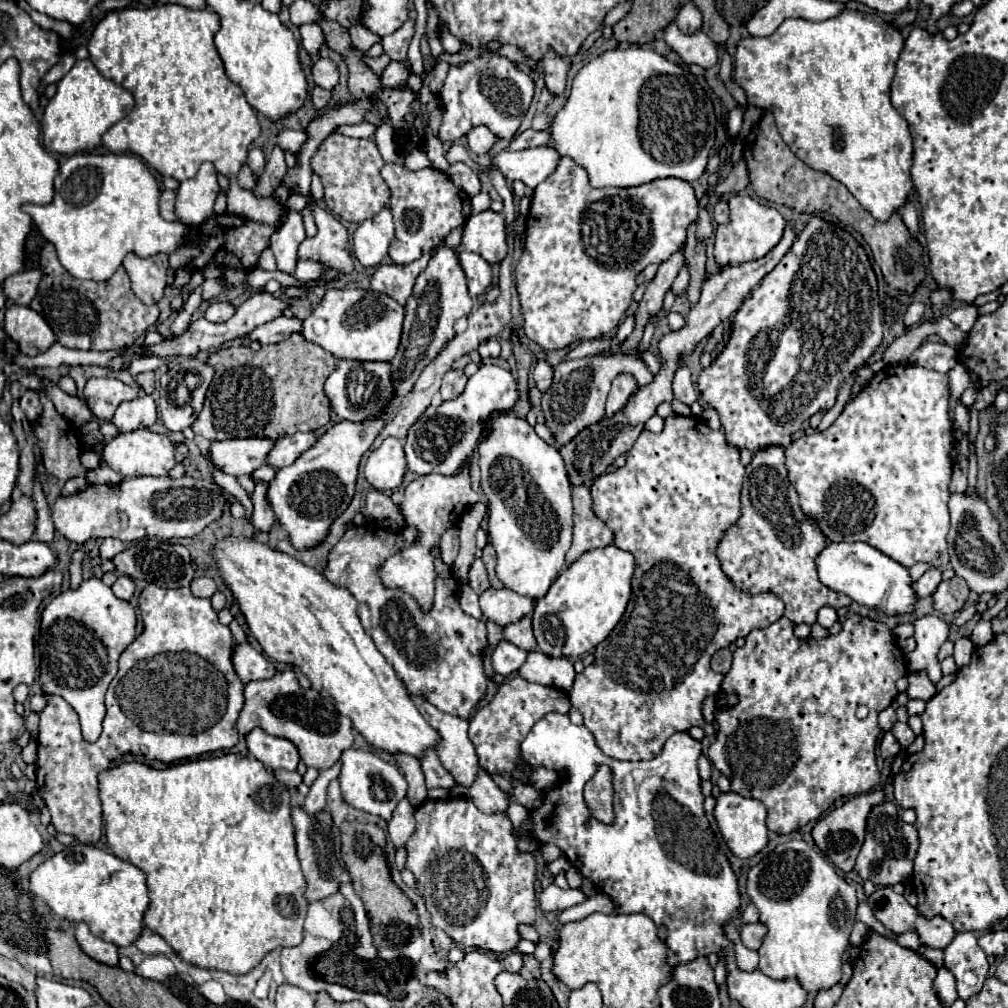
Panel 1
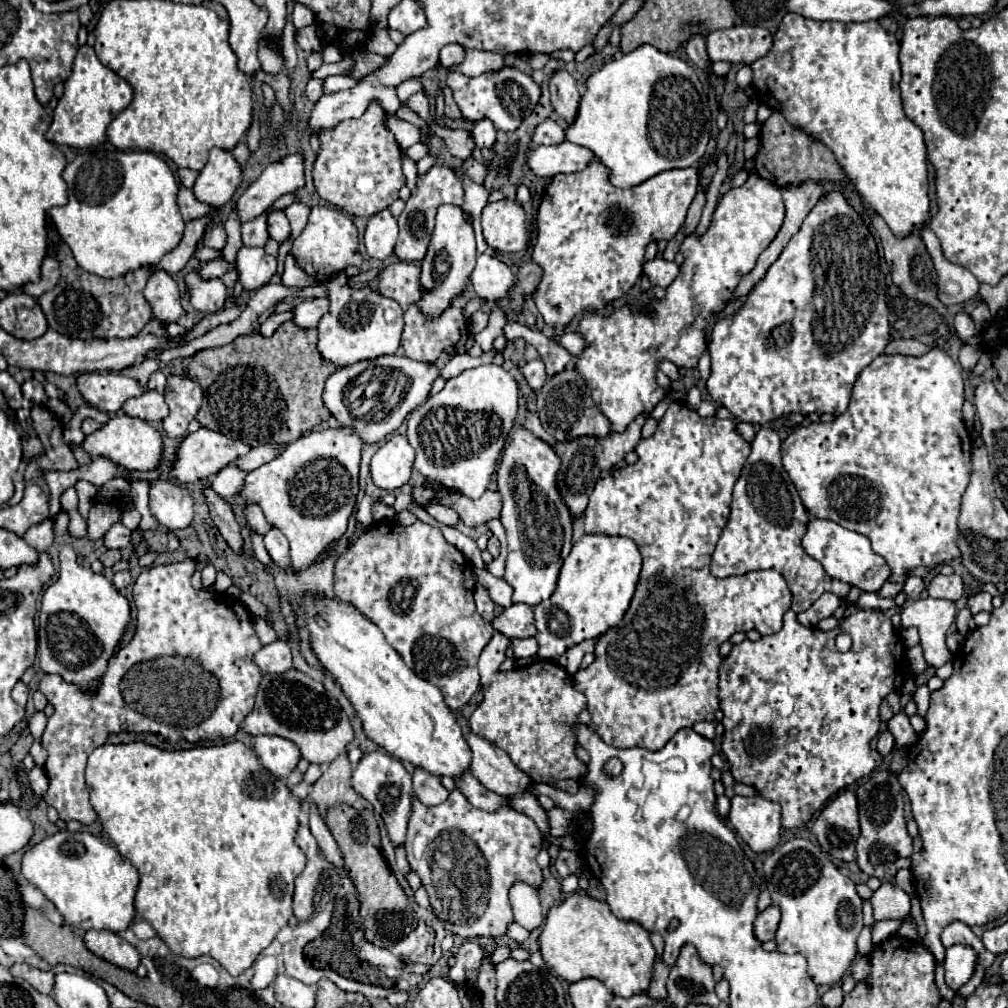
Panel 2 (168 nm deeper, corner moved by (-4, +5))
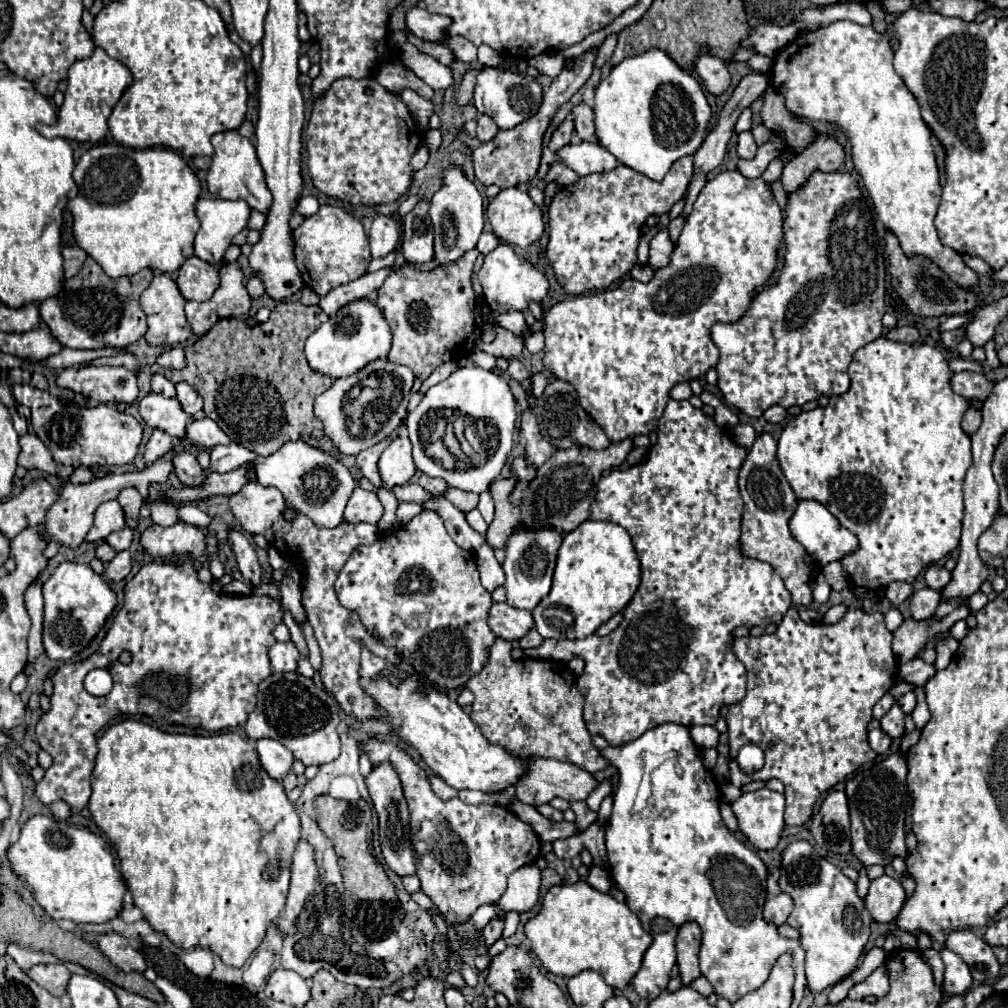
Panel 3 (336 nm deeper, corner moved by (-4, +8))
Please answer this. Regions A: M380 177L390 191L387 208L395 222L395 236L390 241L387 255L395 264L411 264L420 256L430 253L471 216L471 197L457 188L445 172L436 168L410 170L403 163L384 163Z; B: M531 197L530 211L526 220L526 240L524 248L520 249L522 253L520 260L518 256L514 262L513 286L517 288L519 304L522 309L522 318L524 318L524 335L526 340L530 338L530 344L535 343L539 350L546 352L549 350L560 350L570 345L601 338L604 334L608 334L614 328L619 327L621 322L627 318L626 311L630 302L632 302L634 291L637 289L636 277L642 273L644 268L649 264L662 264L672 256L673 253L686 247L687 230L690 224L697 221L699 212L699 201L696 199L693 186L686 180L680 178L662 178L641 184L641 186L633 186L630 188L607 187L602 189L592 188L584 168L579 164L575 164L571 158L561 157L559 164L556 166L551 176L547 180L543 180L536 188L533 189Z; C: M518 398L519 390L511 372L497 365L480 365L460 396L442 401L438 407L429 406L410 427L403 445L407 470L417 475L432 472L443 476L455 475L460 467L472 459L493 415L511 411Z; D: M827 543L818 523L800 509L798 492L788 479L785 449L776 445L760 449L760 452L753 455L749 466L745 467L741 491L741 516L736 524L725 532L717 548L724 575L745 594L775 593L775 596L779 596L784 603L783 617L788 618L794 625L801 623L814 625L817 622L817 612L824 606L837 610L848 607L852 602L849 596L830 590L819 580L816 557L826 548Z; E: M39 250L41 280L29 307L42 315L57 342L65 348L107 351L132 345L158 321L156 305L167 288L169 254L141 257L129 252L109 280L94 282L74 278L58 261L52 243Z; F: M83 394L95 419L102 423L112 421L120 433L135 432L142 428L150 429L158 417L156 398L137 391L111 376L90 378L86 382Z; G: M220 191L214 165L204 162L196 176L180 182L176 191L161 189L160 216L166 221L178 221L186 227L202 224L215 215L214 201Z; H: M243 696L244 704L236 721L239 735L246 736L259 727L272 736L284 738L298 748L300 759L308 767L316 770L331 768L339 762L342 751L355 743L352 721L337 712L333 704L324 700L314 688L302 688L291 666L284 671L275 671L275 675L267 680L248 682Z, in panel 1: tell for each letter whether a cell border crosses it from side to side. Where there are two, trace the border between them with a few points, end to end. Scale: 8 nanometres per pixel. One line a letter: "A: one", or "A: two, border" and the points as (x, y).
A: one
B: one
C: one
D: one
E: two, border (123, 264), (130, 280), (131, 291), (142, 302), (155, 305)
F: two, border (140, 392), (134, 399), (124, 400), (113, 412), (111, 420)
G: two, border (175, 191), (174, 206), (175, 220)
H: one

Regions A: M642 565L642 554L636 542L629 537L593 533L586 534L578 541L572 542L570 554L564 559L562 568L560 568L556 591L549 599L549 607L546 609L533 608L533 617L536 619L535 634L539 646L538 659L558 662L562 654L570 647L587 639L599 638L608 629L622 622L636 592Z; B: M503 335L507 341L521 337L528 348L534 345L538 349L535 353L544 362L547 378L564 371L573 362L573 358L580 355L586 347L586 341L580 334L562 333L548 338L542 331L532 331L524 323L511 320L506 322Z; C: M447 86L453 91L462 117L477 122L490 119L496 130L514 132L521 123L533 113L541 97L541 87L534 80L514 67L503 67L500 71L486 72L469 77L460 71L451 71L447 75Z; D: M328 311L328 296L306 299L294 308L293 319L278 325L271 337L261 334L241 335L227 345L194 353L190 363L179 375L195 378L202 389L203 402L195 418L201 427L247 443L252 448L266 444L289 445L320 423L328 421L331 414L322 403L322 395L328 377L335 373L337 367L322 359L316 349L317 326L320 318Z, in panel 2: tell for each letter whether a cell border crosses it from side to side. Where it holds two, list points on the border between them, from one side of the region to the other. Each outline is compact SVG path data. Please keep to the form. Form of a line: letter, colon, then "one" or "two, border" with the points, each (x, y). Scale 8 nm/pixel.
A: one
B: two, border (548, 338), (563, 346), (573, 357)
C: one
D: two, border (292, 319), (298, 326), (304, 328), (314, 326), (316, 328)

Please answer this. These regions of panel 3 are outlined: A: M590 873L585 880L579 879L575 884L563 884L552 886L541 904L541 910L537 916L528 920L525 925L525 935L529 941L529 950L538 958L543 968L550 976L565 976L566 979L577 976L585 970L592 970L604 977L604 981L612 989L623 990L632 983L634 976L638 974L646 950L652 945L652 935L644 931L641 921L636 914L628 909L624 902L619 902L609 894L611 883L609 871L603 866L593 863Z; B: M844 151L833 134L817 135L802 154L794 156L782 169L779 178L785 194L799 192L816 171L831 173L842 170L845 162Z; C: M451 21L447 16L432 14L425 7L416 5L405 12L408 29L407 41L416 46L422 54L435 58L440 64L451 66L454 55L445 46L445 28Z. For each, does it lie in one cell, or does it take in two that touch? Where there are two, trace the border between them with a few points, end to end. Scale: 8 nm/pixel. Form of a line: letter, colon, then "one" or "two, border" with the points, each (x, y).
A: two, border (584, 881), (599, 891), (608, 893)
B: one
C: two, border (409, 30), (422, 39), (443, 42)

